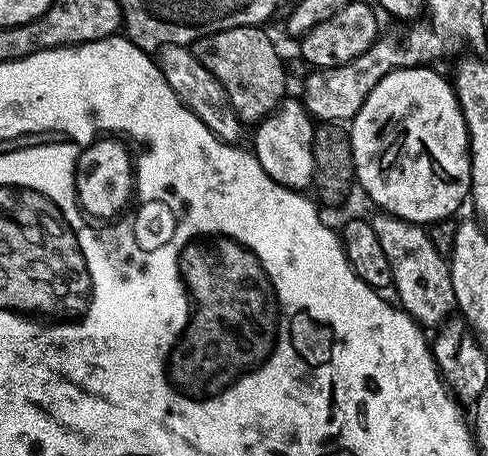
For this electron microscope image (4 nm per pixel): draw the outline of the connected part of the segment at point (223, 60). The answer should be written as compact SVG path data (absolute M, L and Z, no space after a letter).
M247 24L241 28L231 28L215 32L209 36L203 36L194 45L194 51L198 62L210 70L210 74L217 80L224 90L227 103L232 103L232 108L244 120L259 122L271 112L275 112L285 99L284 93L284 64L280 61L280 56L276 53L276 48L272 45L270 37L264 33L265 29L260 26Z

